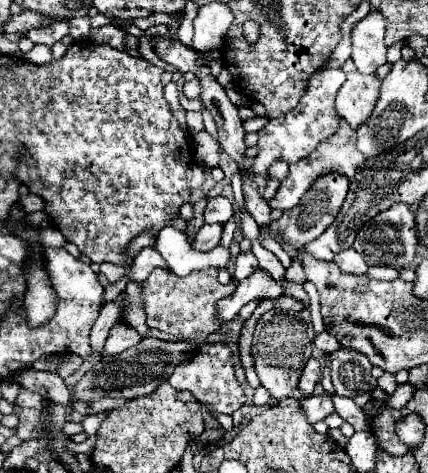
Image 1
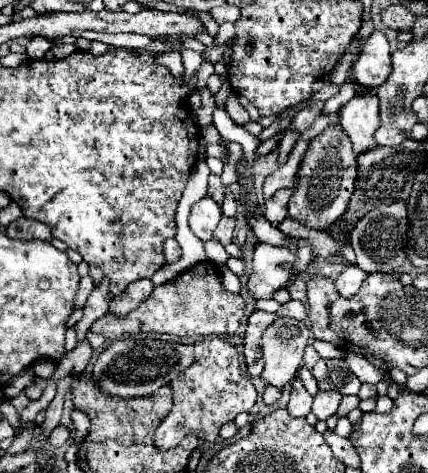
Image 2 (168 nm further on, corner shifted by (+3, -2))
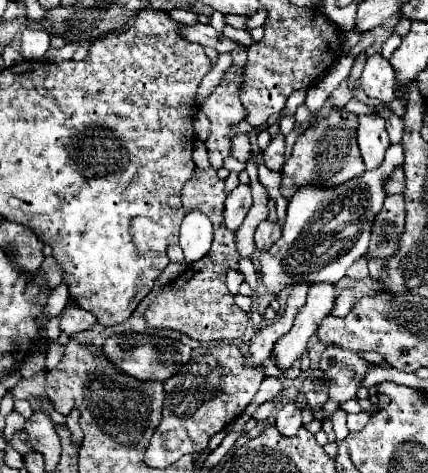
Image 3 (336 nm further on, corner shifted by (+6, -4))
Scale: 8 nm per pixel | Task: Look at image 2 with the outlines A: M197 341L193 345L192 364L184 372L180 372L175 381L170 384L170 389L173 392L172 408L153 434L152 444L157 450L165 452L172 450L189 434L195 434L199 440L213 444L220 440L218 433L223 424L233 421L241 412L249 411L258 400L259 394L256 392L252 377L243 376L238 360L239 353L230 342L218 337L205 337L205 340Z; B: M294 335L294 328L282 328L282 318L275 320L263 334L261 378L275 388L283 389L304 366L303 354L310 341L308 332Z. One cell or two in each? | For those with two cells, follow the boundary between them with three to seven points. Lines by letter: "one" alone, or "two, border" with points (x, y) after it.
A: one
B: one

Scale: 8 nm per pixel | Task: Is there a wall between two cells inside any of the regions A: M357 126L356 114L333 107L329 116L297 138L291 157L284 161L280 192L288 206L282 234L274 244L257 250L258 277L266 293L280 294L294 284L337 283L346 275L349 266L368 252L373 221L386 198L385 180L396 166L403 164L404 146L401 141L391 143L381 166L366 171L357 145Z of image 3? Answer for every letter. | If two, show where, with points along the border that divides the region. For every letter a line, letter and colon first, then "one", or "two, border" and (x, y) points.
A: two, border (365, 171), (334, 187), (319, 188), (313, 185), (304, 185), (287, 200)

